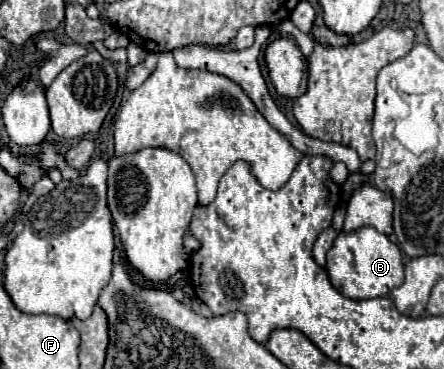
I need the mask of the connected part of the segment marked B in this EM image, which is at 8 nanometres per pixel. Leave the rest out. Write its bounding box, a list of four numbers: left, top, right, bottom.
[325,227,403,301]

